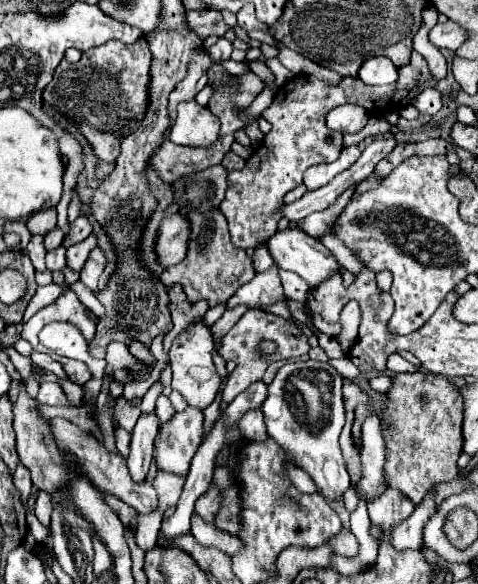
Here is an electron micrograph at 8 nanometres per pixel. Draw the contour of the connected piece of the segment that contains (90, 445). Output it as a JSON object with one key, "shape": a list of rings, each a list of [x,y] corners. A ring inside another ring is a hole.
{"shape":[[[60,417],[52,419],[52,421],[50,421],[50,431],[52,431],[52,435],[54,435],[58,447],[60,447],[64,453],[74,453],[76,459],[78,459],[78,463],[82,465],[82,469],[86,469],[86,473],[90,475],[90,479],[92,479],[102,491],[106,491],[106,493],[118,497],[120,501],[128,503],[128,505],[134,507],[138,513],[152,513],[152,511],[156,511],[156,507],[158,507],[158,497],[156,497],[154,487],[152,487],[150,483],[146,483],[146,481],[142,481],[142,483],[132,481],[132,477],[130,477],[130,473],[128,473],[128,467],[126,467],[126,461],[124,461],[120,455],[110,453],[110,451],[108,451],[102,443],[98,443],[90,433],[78,429],[76,425],[72,425],[72,423],[66,421],[66,419],[60,419]]]}

